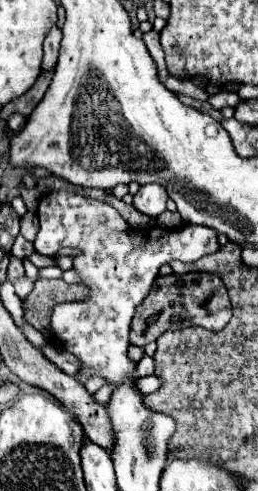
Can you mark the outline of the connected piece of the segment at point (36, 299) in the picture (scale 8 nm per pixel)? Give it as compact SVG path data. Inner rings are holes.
M38 279L24 303L24 319L38 329L46 341L54 341L50 331L50 311L58 303L82 301L90 291L82 285L68 285L64 279Z

